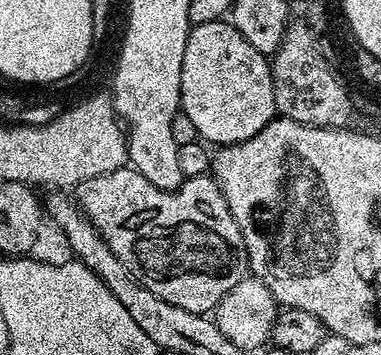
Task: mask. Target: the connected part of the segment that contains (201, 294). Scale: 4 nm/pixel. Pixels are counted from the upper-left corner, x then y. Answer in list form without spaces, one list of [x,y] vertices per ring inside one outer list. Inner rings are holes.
[[[125,165],[119,167],[117,171],[102,173],[98,177],[90,177],[90,181],[82,181],[80,186],[75,188],[74,199],[85,218],[93,224],[97,233],[104,239],[106,245],[118,257],[118,260],[122,261],[122,265],[132,274],[133,278],[140,282],[142,286],[145,286],[146,289],[150,289],[150,292],[154,293],[155,296],[162,298],[163,301],[168,301],[170,305],[189,310],[190,313],[198,315],[213,312],[222,297],[246,277],[248,258],[244,248],[244,238],[241,237],[240,230],[226,205],[226,197],[220,191],[220,187],[211,174],[190,177],[185,179],[184,184],[178,189],[163,191],[154,185],[150,185],[150,181],[146,181],[146,177],[142,177],[142,173],[138,173],[132,170],[131,166]]]

